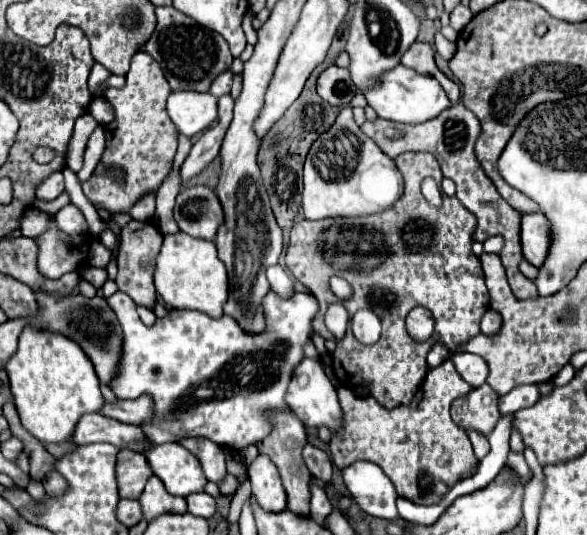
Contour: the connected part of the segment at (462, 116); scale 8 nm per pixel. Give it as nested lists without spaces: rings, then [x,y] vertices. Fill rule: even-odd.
[[[461,102],[451,106],[449,110],[445,110],[443,114],[439,114],[437,118],[411,126],[411,124],[397,124],[391,120],[383,120],[377,118],[373,122],[365,122],[361,126],[361,130],[389,156],[389,158],[397,158],[403,152],[429,152],[437,158],[437,162],[441,164],[443,176],[451,178],[457,184],[457,198],[461,200],[461,204],[465,208],[469,208],[475,216],[477,216],[477,230],[473,234],[475,240],[483,242],[485,238],[489,238],[491,234],[503,234],[505,236],[505,246],[499,252],[501,262],[507,270],[507,279],[513,294],[519,300],[529,300],[529,298],[539,298],[537,294],[537,286],[533,286],[533,280],[525,278],[519,272],[519,262],[523,260],[521,254],[521,214],[517,210],[513,210],[497,192],[497,188],[491,184],[491,178],[487,174],[483,174],[481,164],[477,162],[475,156],[475,142],[481,134],[481,124],[477,120],[475,114],[471,114],[471,110],[467,110]]]

